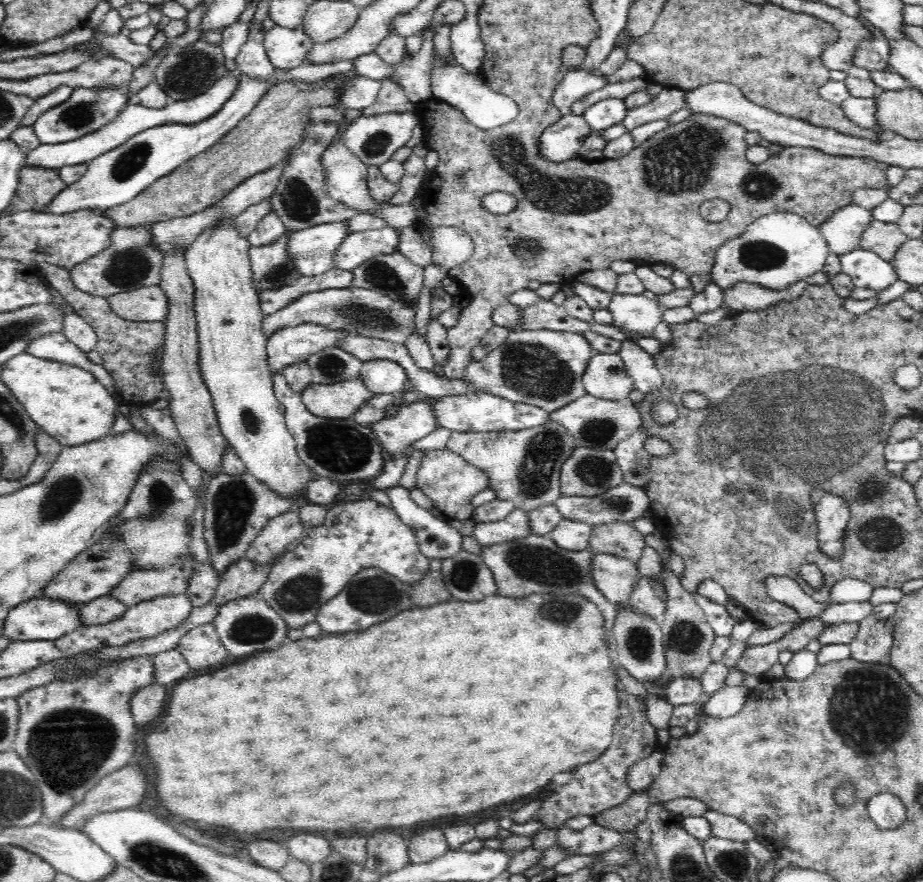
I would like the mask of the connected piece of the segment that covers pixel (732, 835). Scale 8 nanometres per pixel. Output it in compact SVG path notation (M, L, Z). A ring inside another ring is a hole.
M710 808L706 813L702 814L702 817L708 820L712 834L718 838L746 842L746 840L754 839L757 834L743 820Z

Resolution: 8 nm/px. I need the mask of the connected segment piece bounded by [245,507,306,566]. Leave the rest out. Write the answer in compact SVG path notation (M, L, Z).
M301 507L275 516L246 548L245 557L256 565L271 565L286 551L286 546L298 542L305 532L300 519Z

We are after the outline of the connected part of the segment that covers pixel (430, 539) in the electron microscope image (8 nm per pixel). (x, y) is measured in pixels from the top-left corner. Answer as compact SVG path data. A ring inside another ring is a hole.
M399 484L386 491L400 520L412 527L424 556L432 560L446 560L463 550L462 534L452 528L447 519L418 507L410 490Z

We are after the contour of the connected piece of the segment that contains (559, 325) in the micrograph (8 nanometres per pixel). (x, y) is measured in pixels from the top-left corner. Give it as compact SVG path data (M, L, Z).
M542 300L532 308L522 309L524 329L545 329L557 332L586 333L592 330L592 323L580 320L568 314L563 306L556 306L551 301Z

